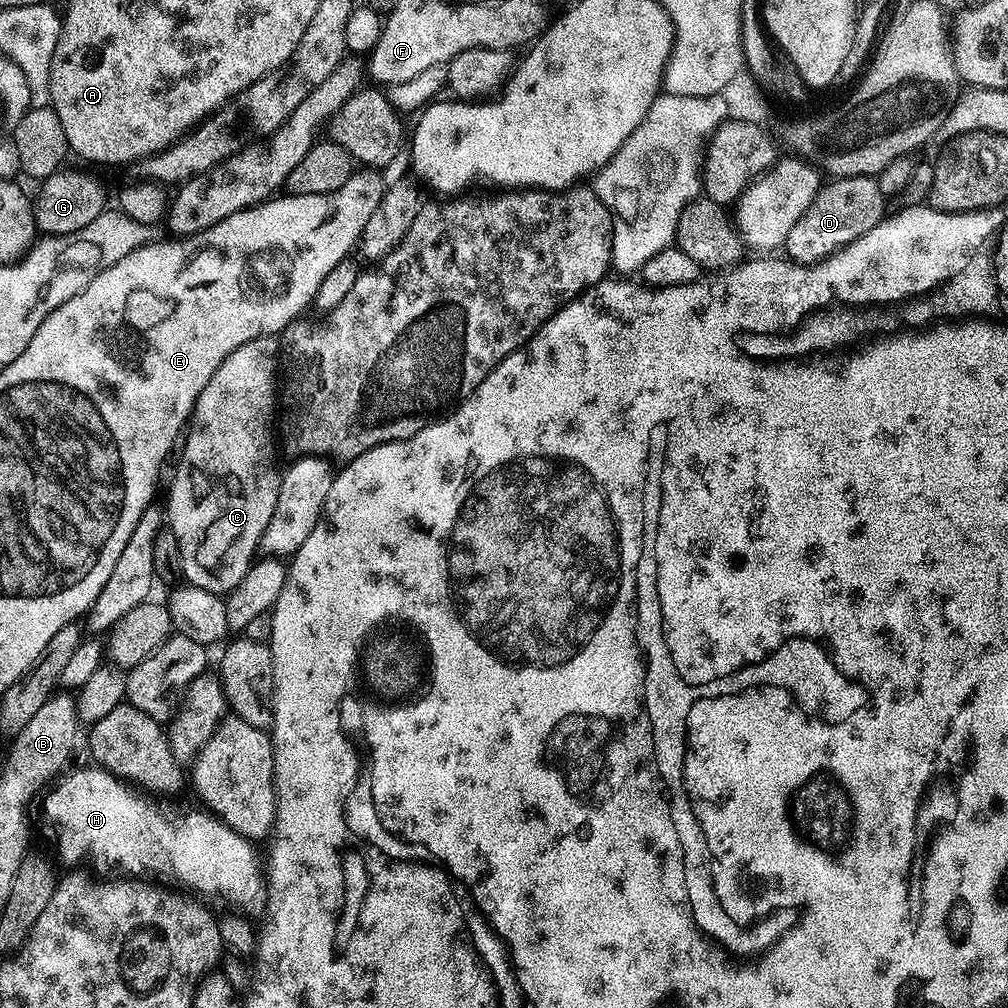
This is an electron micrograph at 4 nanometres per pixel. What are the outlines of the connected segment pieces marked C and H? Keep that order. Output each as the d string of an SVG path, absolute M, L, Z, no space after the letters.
M259 336L238 346L238 350L214 370L214 378L206 382L206 390L198 394L192 408L179 449L180 461L168 488L166 524L177 538L183 579L202 590L210 590L218 597L234 591L238 582L246 578L278 502L282 472L279 467L276 469L274 409L278 404L279 354L280 342L276 336Z
M91 766L92 768L84 768L76 771L70 775L64 782L60 783L58 788L52 794L52 818L56 822L62 838L58 846L59 850L62 851L62 858L66 862L74 862L82 859L87 853L92 857L98 858L101 854L106 854L107 860L112 863L118 863L119 866L134 874L142 874L146 872L154 872L156 874L166 874L168 876L174 876L176 879L208 894L220 894L223 899L232 901L232 892L252 892L256 896L259 895L262 886L262 866L258 864L256 854L253 850L255 848L253 843L244 836L240 836L236 831L230 830L228 826L222 823L221 820L217 819L211 813L199 810L194 814L188 814L182 818L178 818L172 821L166 818L156 807L152 806L148 801L147 797L144 797L141 793L134 791L131 787L124 783L119 778L113 776L113 774L107 772L98 766Z

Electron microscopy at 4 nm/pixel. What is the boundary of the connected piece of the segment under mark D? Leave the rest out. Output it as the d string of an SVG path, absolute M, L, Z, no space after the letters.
M842 176L827 181L816 192L806 214L794 222L786 238L783 251L787 259L798 264L819 264L827 256L832 256L839 248L862 238L886 215L886 198L874 176Z

